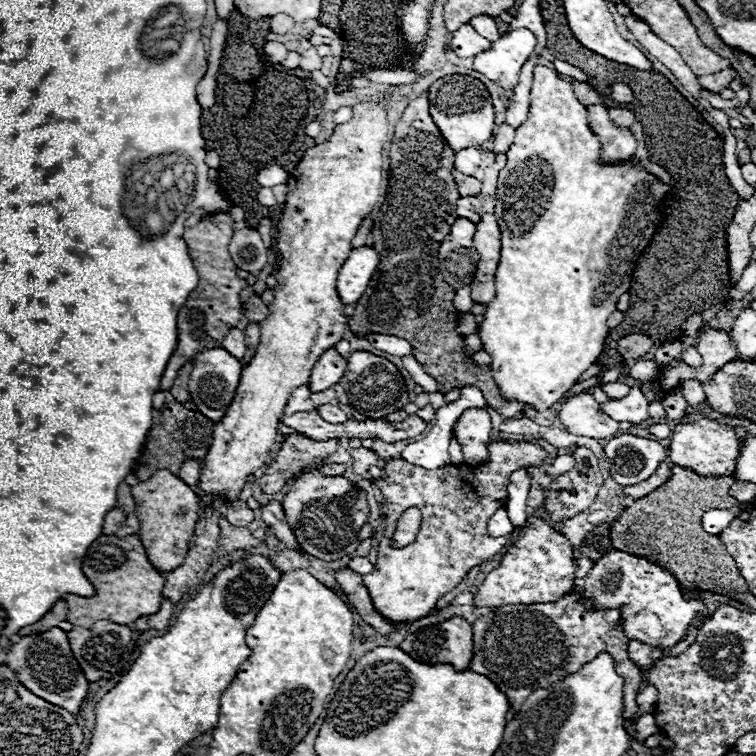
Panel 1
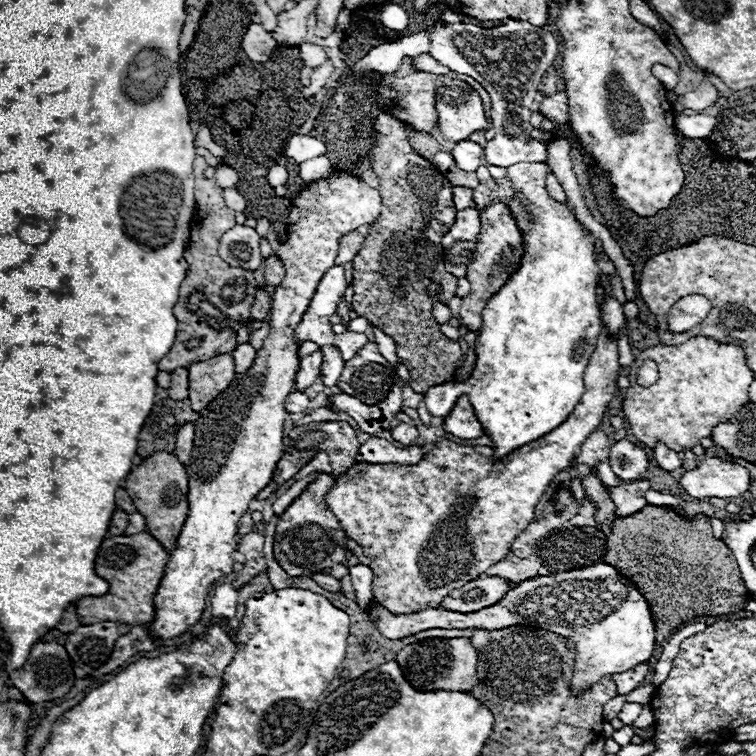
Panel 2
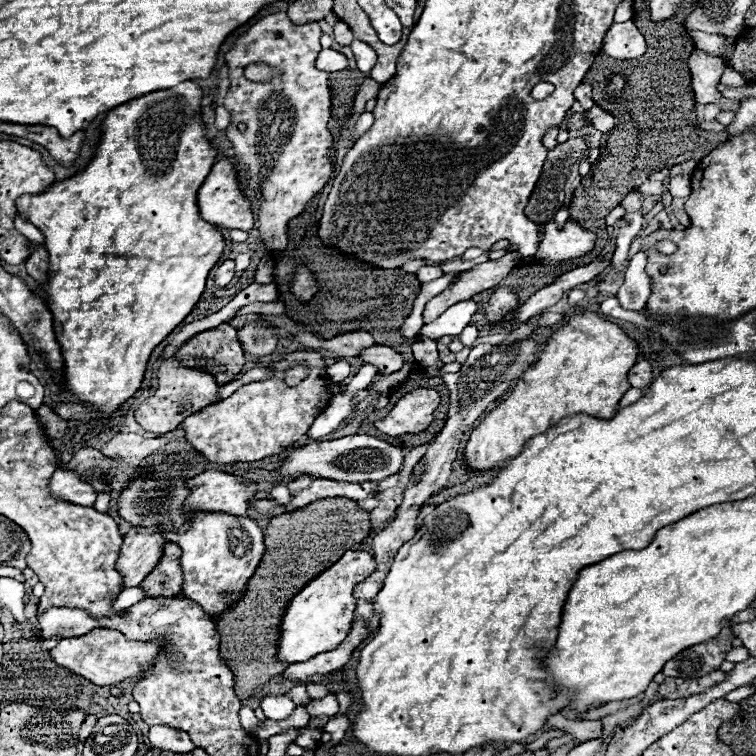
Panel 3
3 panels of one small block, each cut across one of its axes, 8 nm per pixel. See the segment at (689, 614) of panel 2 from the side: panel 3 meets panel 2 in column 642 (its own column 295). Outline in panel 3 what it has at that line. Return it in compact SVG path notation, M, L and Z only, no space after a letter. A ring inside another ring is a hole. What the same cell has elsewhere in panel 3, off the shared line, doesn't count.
M324 498L316 500L308 506L278 514L270 520L266 528L266 554L262 556L262 562L254 576L248 582L244 598L224 616L218 620L218 634L220 634L220 656L234 672L234 690L240 700L246 700L262 690L262 686L282 670L288 668L288 662L276 660L278 654L278 642L280 642L280 618L284 618L284 610L288 608L288 602L312 580L316 574L322 574L328 566L336 564L346 550L350 550L356 544L362 544L364 538L370 534L370 514L368 510L360 508L356 500L350 498Z

